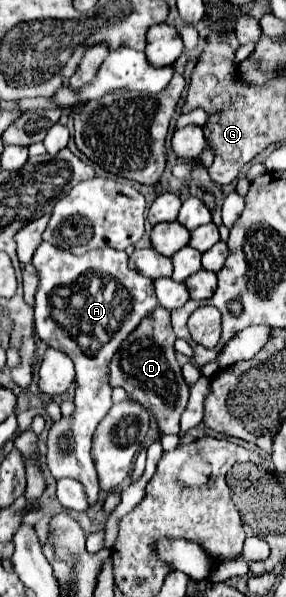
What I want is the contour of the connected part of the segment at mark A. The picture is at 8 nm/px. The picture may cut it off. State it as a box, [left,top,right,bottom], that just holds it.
[33,242,157,508]

